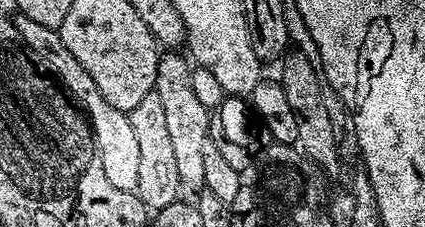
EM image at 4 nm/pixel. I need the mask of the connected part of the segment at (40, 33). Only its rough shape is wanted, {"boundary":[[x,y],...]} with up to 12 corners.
{"boundary":[[16,19],[65,93],[89,119],[111,188],[139,184],[139,143],[60,33]]}

